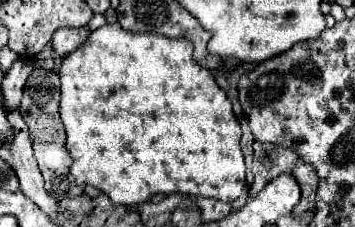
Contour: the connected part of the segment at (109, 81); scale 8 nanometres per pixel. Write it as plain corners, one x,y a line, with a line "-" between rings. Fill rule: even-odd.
104,24
102,28
90,32
86,42
74,50
74,54
68,54
62,60
60,68
60,116
66,128
66,148
72,156
72,166
70,174
74,176
76,184
90,184
100,188
106,196
110,196
112,202
122,202
122,204
142,204
150,200
154,194
184,194
184,196
204,196
204,198
216,198
222,202
234,202
246,184
246,168
244,168
244,156
240,150
240,124
232,112
232,104
226,96
226,92
216,84
214,74
200,66
194,56
192,56
192,46
190,42
182,38
162,38
160,34
132,34
126,32
116,24

